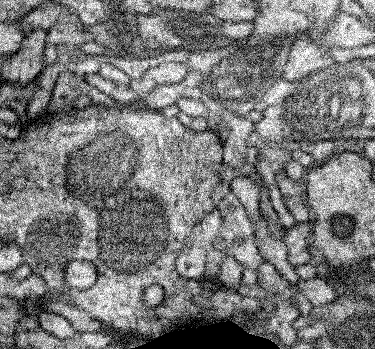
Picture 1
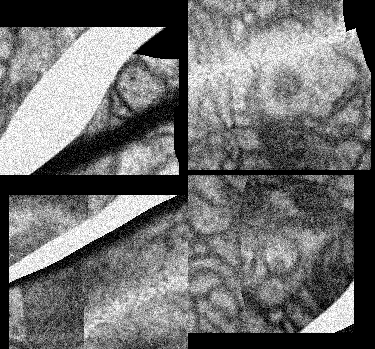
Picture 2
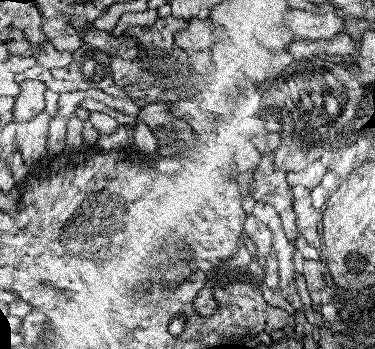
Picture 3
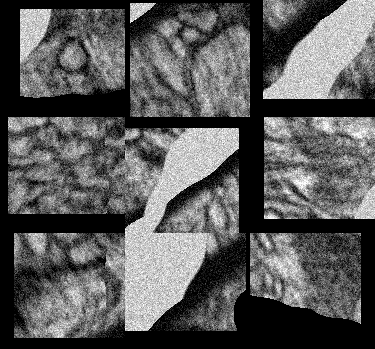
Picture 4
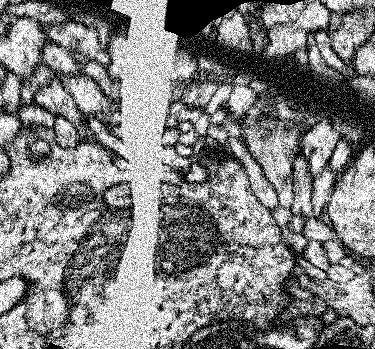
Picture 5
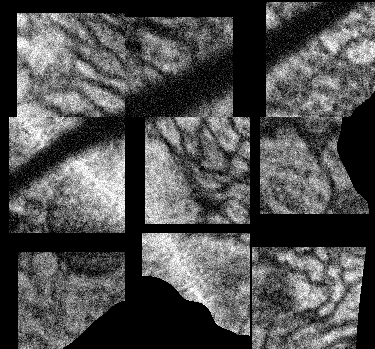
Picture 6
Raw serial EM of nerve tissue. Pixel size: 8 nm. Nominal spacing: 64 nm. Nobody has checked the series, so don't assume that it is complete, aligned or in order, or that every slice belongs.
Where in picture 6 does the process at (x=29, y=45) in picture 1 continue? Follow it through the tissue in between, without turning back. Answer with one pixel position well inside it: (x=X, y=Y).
(x=51, y=52)

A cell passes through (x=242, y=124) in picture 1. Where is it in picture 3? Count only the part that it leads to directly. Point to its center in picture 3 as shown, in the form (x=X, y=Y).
(x=269, y=188)

